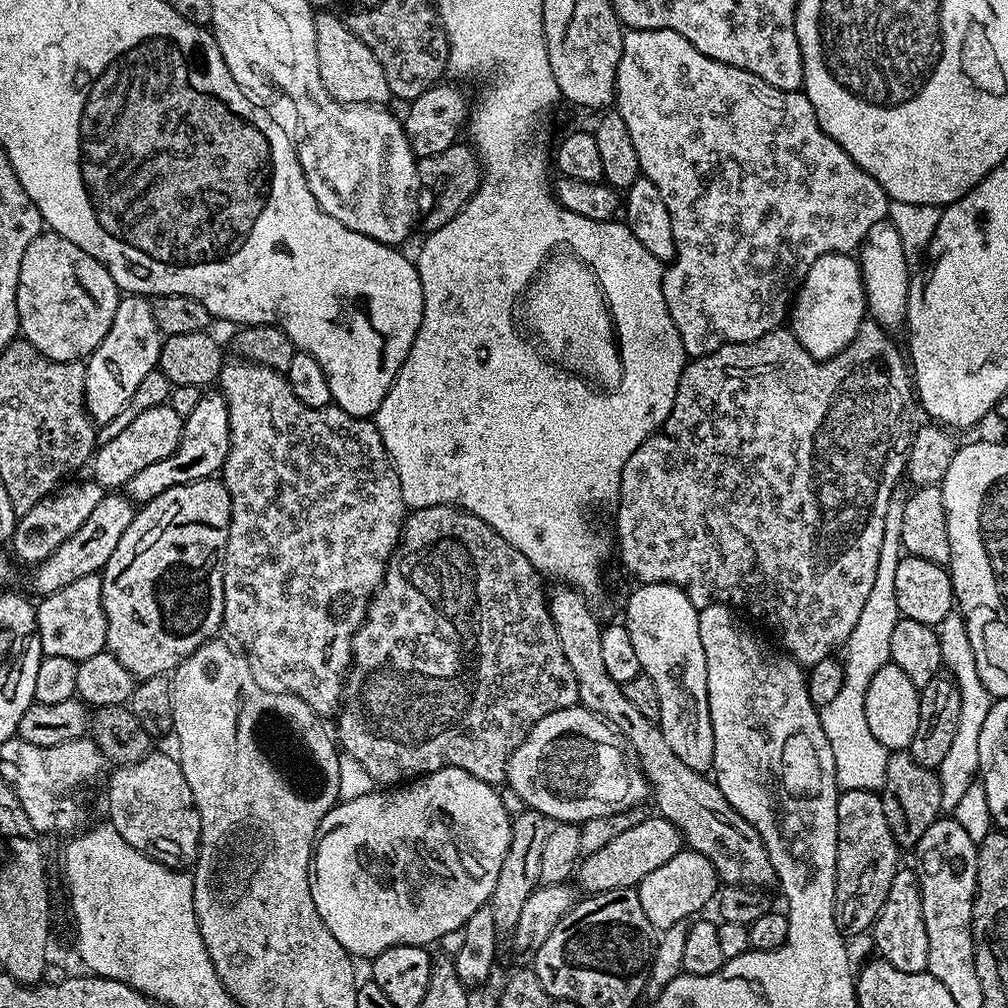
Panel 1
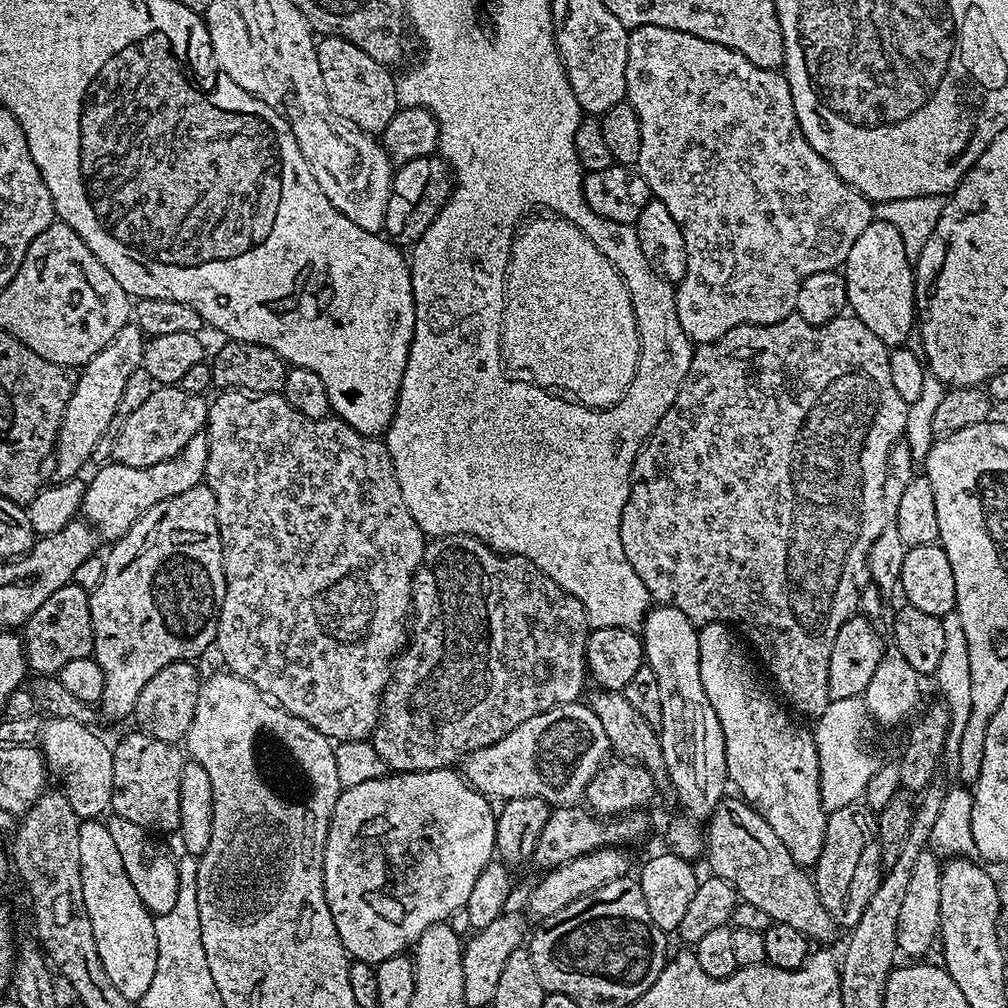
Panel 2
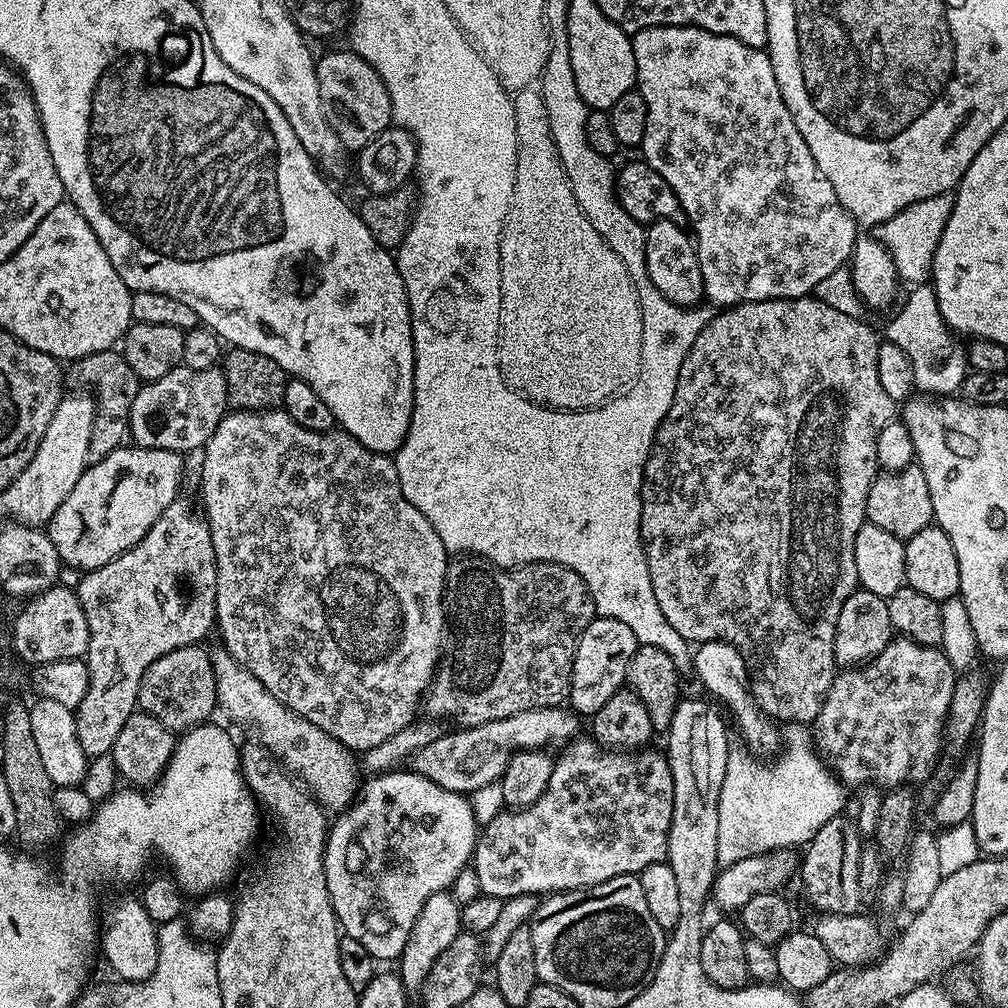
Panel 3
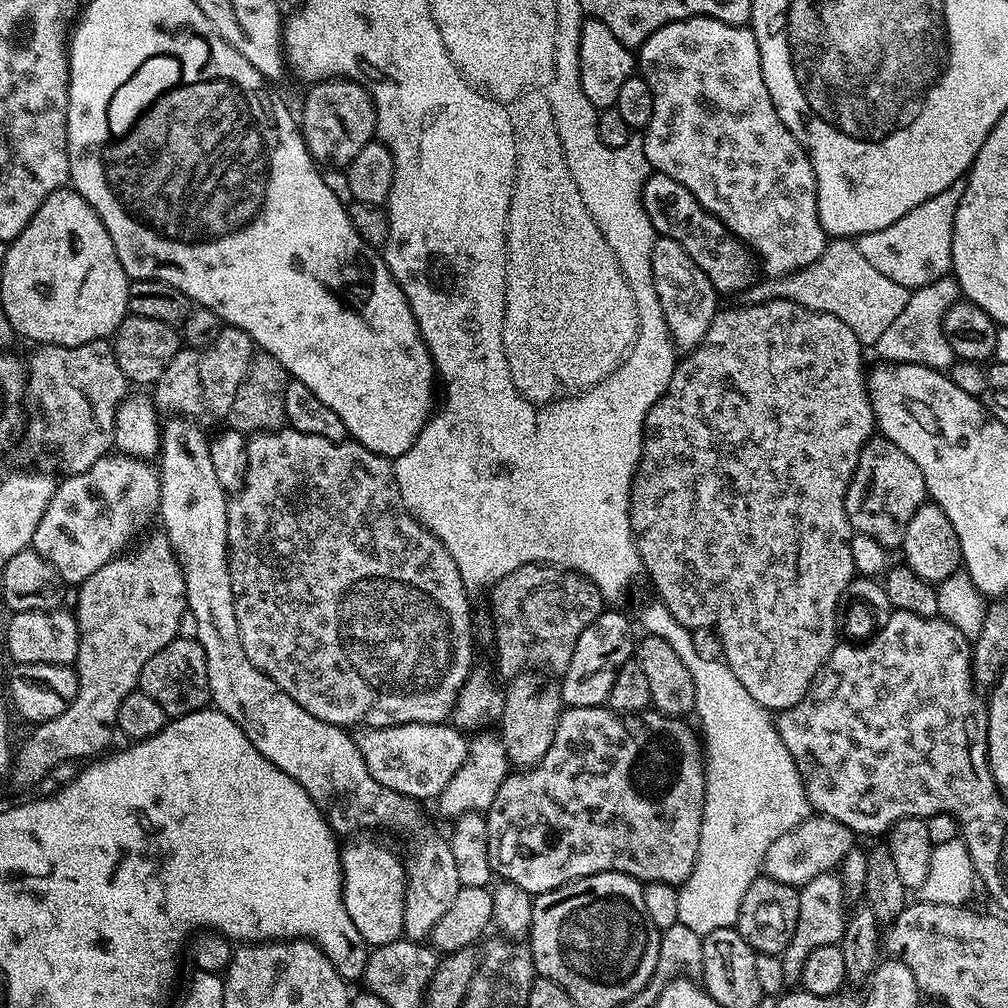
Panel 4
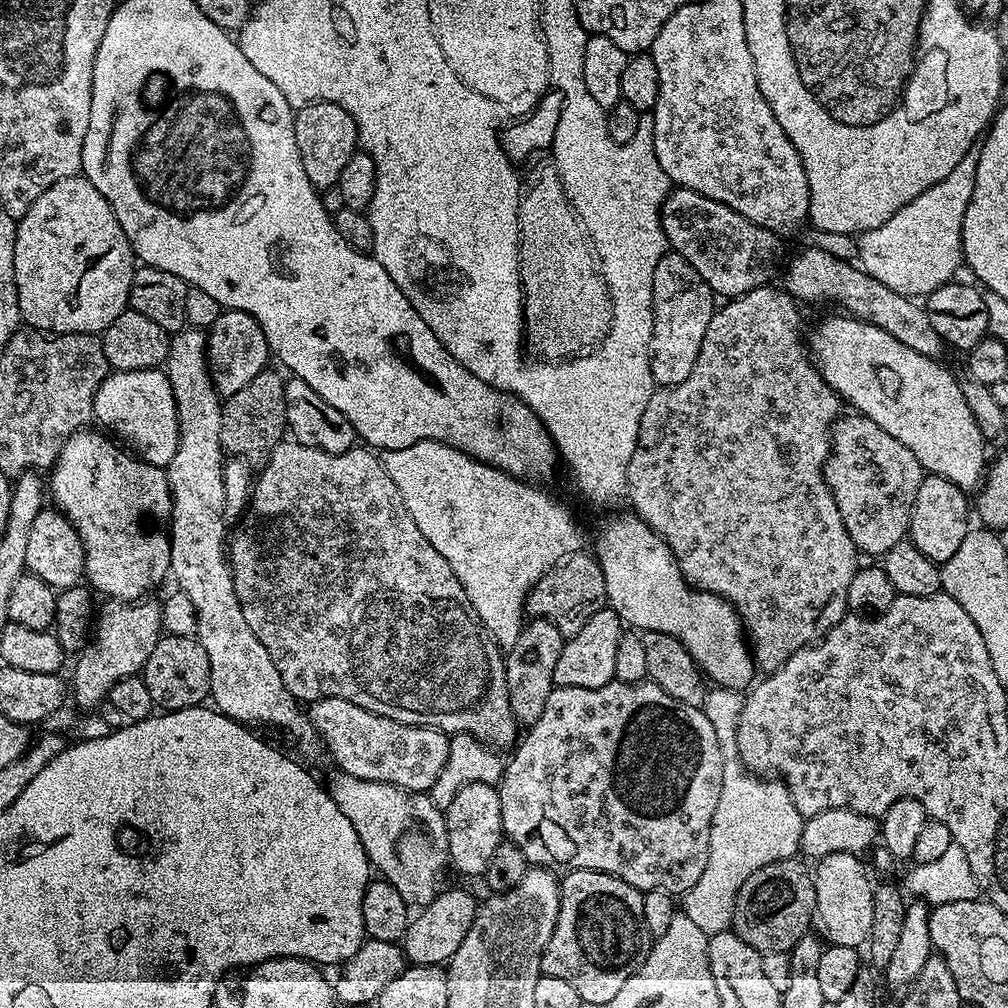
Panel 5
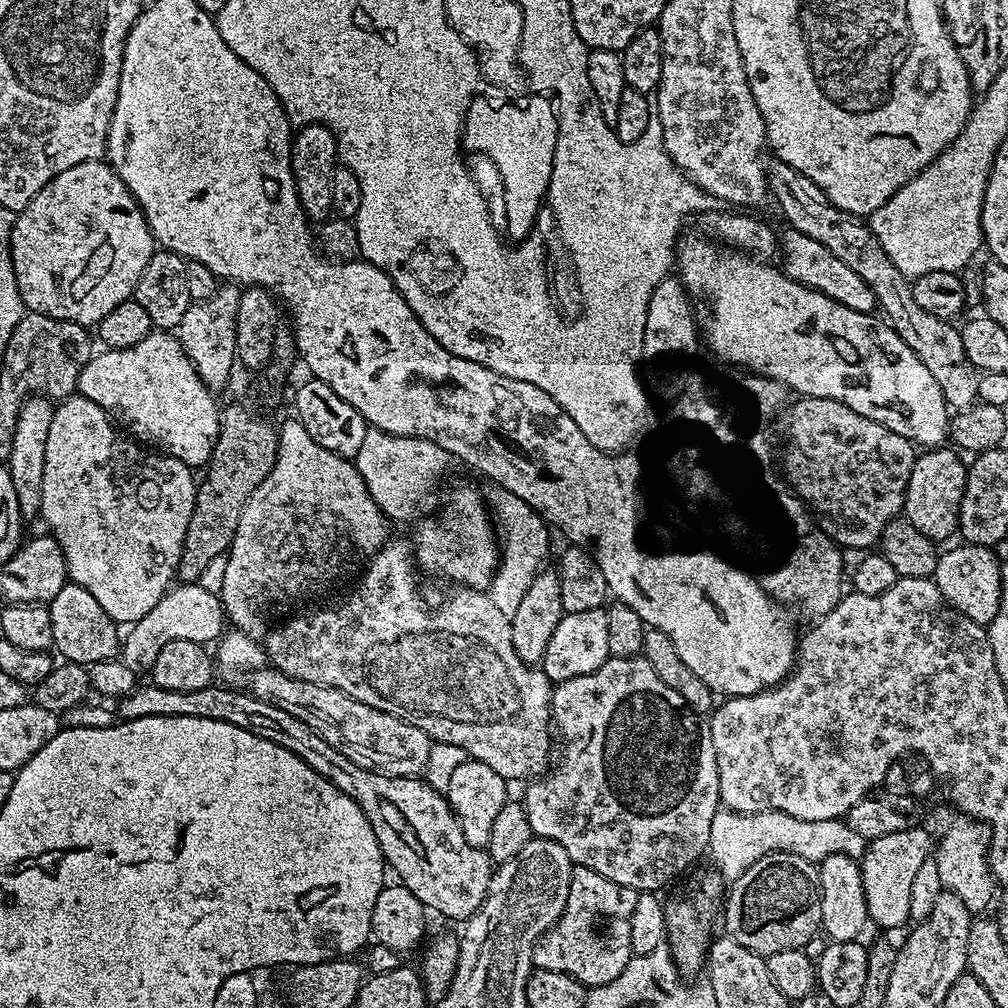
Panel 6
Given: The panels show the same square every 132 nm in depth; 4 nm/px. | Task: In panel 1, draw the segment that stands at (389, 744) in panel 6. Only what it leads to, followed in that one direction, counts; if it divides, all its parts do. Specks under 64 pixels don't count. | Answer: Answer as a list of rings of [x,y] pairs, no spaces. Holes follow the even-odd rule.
[[[583,706],[554,710],[543,716],[528,731],[524,741],[516,747],[514,754],[508,759],[506,784],[507,787],[512,787],[513,794],[524,803],[525,809],[541,812],[552,822],[575,825],[643,805],[645,803],[643,800],[647,801],[650,796],[644,771],[630,755],[630,749],[623,738],[601,716],[594,715]]]

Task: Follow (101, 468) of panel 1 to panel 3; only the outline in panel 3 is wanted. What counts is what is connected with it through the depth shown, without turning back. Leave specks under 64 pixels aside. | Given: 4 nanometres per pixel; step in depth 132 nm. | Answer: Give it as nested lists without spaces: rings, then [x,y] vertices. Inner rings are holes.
[[[183,366],[170,370],[170,374],[162,374],[162,378],[141,383],[138,394],[130,406],[128,415],[128,431],[130,440],[138,448],[157,448],[158,450],[174,450],[181,454],[189,454],[203,449],[208,439],[214,434],[218,422],[229,411],[226,378],[219,367],[194,370]]]

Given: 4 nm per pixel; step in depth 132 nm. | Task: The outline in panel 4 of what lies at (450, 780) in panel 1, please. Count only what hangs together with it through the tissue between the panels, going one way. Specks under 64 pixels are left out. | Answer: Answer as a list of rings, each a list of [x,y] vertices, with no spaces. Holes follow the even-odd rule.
[[[360,834],[348,845],[340,848],[340,871],[344,874],[344,905],[346,914],[350,914],[350,922],[358,926],[358,934],[366,938],[370,946],[389,944],[404,936],[404,899],[408,889],[408,873],[405,861],[400,861],[396,852],[391,852],[384,844],[371,840],[371,835]]]

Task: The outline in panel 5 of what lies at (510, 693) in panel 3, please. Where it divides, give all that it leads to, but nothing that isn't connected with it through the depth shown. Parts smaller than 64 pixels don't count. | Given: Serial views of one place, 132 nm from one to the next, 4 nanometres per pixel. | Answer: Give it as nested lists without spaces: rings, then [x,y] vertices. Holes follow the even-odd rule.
[[[581,550],[551,568],[528,592],[527,615],[538,620],[549,620],[566,638],[578,634],[589,618],[608,603],[602,566],[595,555],[588,553],[587,556],[586,552]]]

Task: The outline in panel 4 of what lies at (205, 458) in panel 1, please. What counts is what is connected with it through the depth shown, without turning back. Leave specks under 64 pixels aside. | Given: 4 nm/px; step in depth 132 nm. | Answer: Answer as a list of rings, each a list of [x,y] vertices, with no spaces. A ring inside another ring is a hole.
[[[123,454],[103,456],[90,470],[73,476],[65,475],[56,486],[56,493],[46,506],[46,514],[42,514],[42,522],[38,522],[38,530],[34,530],[31,551],[37,552],[63,578],[65,585],[79,586],[94,574],[94,570],[102,570],[110,561],[117,559],[118,554],[132,540],[135,532],[140,532],[160,511],[160,474],[149,461],[139,460]]]

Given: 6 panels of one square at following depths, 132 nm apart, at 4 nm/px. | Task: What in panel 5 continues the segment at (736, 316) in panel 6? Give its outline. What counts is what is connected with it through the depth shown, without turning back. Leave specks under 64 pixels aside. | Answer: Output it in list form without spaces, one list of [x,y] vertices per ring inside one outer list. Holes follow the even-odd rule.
[[[851,314],[841,315],[826,317],[817,326],[812,340],[810,336],[810,355],[824,381],[841,401],[848,403],[849,400],[859,415],[878,422],[878,426],[882,426],[890,438],[898,438],[898,442],[902,442],[902,446],[906,446],[906,450],[918,458],[925,473],[946,478],[965,490],[975,489],[986,471],[986,441],[980,433],[978,422],[974,420],[974,414],[970,414],[970,406],[966,406],[966,398],[962,398],[960,380],[952,377],[940,362],[904,346],[886,330],[856,319]]]

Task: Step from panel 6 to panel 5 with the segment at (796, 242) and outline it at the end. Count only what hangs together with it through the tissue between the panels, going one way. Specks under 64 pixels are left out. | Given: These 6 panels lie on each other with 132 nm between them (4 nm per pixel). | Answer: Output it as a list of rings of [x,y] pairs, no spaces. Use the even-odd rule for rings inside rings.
[[[810,246],[791,260],[786,272],[784,289],[792,299],[801,303],[820,300],[840,302],[845,306],[843,309],[856,319],[865,320],[886,330],[888,334],[898,338],[898,342],[909,346],[924,357],[937,359],[941,350],[944,350],[944,343],[931,325],[927,309],[914,301],[917,299],[903,292],[890,290],[855,263],[852,264],[836,258],[822,248]]]

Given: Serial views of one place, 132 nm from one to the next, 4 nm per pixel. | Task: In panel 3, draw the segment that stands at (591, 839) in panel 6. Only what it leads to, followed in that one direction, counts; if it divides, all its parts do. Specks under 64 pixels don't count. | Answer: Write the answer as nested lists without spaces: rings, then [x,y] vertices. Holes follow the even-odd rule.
[[[577,738],[563,749],[559,757],[555,757],[550,774],[550,782],[538,798],[528,808],[505,810],[494,818],[494,822],[483,825],[476,842],[476,851],[470,861],[471,867],[477,872],[481,893],[486,896],[497,896],[505,901],[511,896],[534,896],[553,892],[569,892],[575,888],[598,886],[598,882],[606,882],[615,876],[630,876],[646,870],[646,866],[662,864],[668,858],[668,835],[670,834],[670,818],[674,814],[674,778],[670,774],[667,755],[663,751],[649,750],[605,750],[591,738]]]

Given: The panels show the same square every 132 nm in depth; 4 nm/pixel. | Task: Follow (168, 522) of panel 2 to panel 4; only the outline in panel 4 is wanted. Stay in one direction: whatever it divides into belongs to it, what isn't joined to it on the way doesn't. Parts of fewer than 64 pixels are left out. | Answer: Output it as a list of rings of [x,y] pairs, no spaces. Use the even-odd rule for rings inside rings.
[[[163,534],[152,536],[133,556],[128,555],[124,554],[110,561],[106,566],[102,566],[102,570],[94,570],[94,574],[90,574],[90,578],[86,578],[86,582],[78,586],[77,592],[80,593],[76,596],[76,608],[74,607],[80,635],[78,658],[74,665],[78,678],[78,694],[65,712],[58,714],[58,718],[35,725],[31,729],[32,737],[15,753],[10,780],[20,788],[35,789],[39,781],[50,776],[54,766],[63,760],[84,762],[107,753],[112,732],[117,731],[116,719],[118,706],[122,706],[122,698],[137,691],[139,676],[146,662],[171,640],[181,635],[180,623],[186,620],[188,612],[186,582],[184,571],[180,568],[176,552],[172,549],[167,536]]]

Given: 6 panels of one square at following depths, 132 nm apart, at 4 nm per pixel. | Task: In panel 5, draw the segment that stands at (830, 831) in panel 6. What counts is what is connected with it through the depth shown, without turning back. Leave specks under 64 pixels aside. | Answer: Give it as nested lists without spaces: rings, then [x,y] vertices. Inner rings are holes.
[[[716,686],[704,698],[704,713],[710,718],[710,726],[714,726],[714,734],[718,734],[718,746],[724,759],[722,794],[718,794],[718,806],[710,826],[706,870],[702,870],[702,878],[694,882],[692,889],[683,893],[682,913],[708,937],[732,928],[736,895],[754,870],[762,870],[762,866],[770,866],[770,862],[793,859],[800,852],[806,819],[794,806],[783,780],[749,774],[740,763],[736,731],[743,705],[744,696],[735,688]]]

